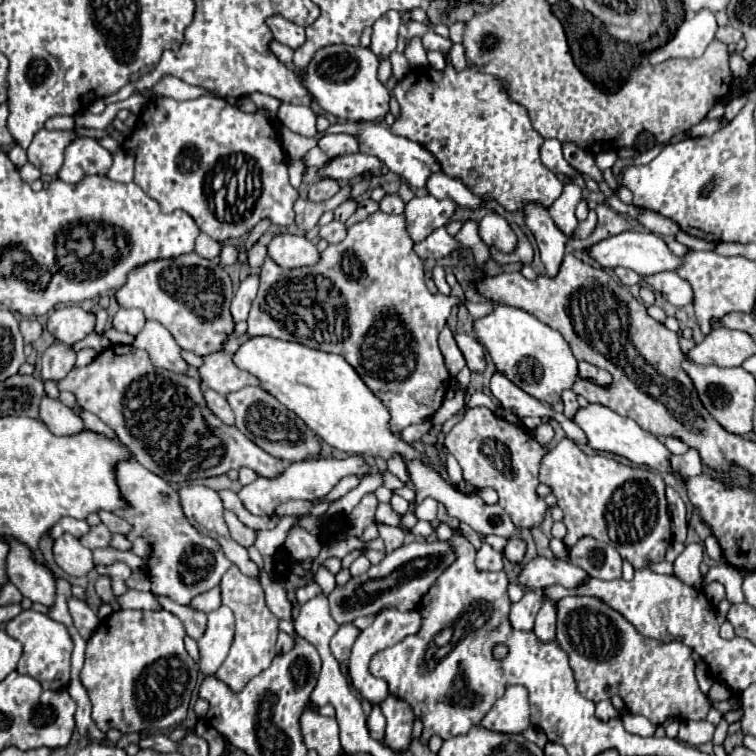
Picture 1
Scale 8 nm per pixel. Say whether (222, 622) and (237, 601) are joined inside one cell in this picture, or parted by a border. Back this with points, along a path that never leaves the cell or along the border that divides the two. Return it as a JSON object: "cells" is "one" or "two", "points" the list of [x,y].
{"cells":"two","points":[[215,675],[215,672],[217,672],[225,658],[227,658],[234,640],[235,617],[233,611],[227,608],[227,606],[222,605]]}

